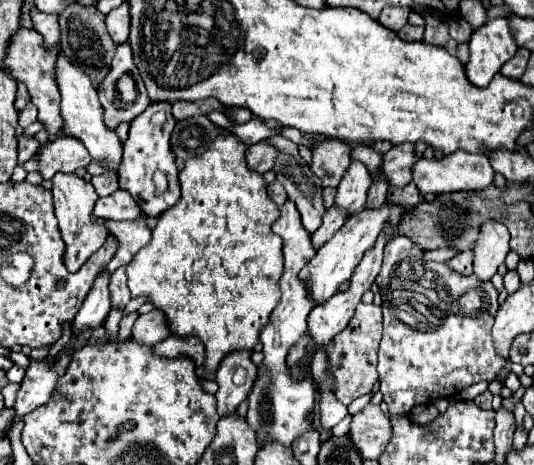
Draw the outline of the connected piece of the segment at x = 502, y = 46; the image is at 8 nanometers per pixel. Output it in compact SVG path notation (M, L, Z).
M497 17L475 29L469 41L469 49L471 57L465 67L467 79L477 87L487 87L501 65L517 51L509 31L509 19Z

